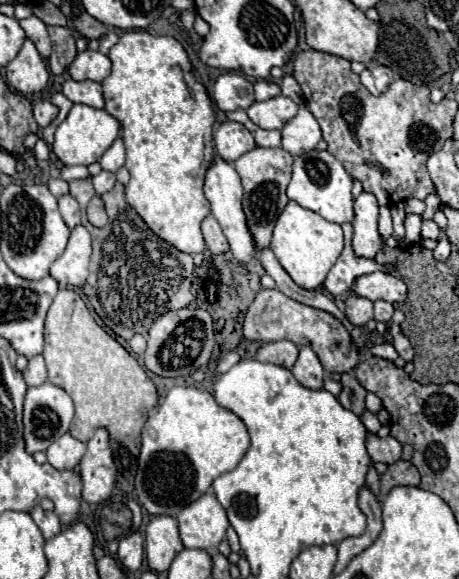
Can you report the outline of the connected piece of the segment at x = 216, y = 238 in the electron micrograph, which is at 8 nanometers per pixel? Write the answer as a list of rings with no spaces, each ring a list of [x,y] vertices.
[[[208,215],[204,219],[202,233],[204,233],[204,241],[206,241],[206,245],[212,253],[226,253],[228,251],[228,241],[226,241],[226,237],[222,233],[222,227],[216,221],[214,215]]]

